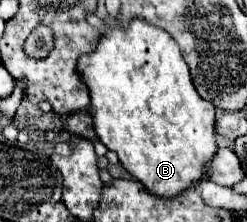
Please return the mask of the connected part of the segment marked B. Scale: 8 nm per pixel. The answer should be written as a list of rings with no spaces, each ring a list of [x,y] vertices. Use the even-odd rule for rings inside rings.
[[[104,17],[104,31],[98,37],[92,53],[80,55],[78,73],[90,91],[90,111],[96,137],[116,151],[120,163],[132,173],[144,187],[156,195],[178,195],[186,187],[192,187],[204,177],[204,165],[216,153],[214,115],[216,107],[206,103],[194,89],[190,67],[184,61],[178,43],[160,27],[148,25],[148,21],[134,17],[126,27],[112,17]]]

